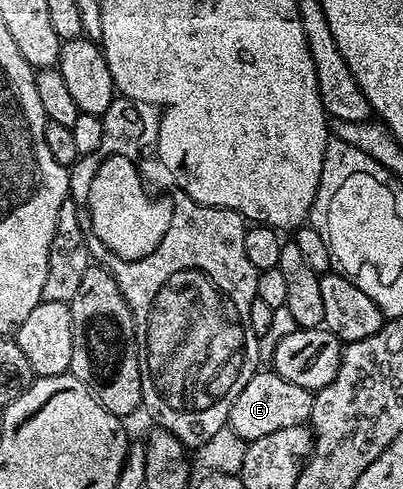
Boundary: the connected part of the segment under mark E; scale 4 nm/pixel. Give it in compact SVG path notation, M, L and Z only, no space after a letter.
M273 370L264 371L255 372L250 382L242 386L242 394L234 398L234 406L228 415L227 427L246 442L266 438L266 434L274 434L274 430L286 430L286 426L307 425L312 419L313 393L286 381Z

